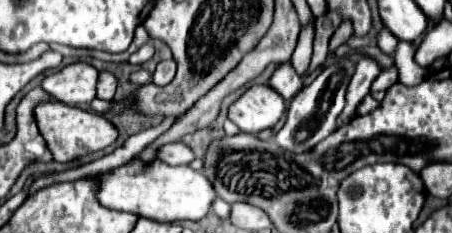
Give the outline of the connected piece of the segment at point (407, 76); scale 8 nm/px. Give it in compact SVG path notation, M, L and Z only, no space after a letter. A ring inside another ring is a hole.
M399 42L397 52L395 52L395 66L399 72L399 82L405 86L417 86L419 82L423 82L423 78L427 78L427 70L421 68L415 62L415 50L417 50L419 42Z

